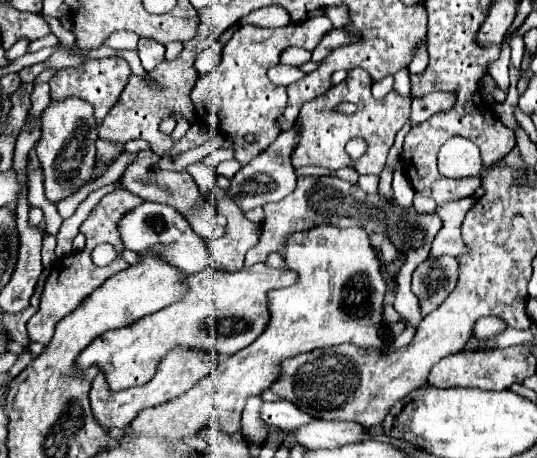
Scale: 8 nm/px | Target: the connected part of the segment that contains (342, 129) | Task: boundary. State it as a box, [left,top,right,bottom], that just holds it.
[290,68,410,174]

